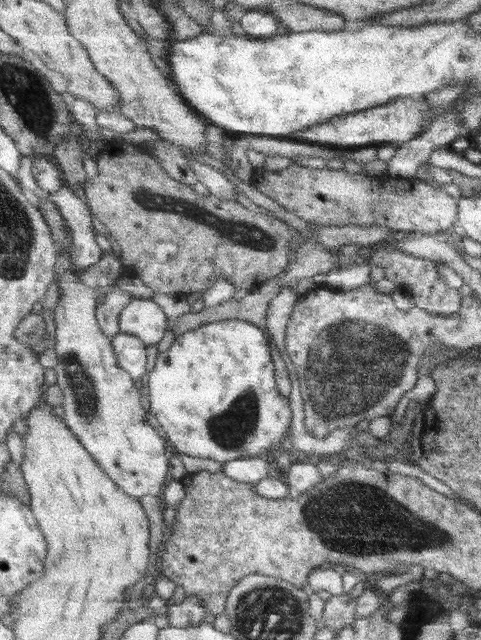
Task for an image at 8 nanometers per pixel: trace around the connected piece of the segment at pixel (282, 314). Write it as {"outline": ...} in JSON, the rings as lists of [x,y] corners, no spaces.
{"outline":[[[284,286],[281,294],[271,302],[269,324],[267,324],[268,332],[277,344],[277,348],[279,348],[281,354],[283,354],[283,360],[287,362],[287,368],[291,372],[291,380],[293,380],[293,376],[295,378],[298,377],[298,372],[287,351],[287,328],[294,311],[295,303],[300,296],[301,294],[295,293],[290,288]]]}

